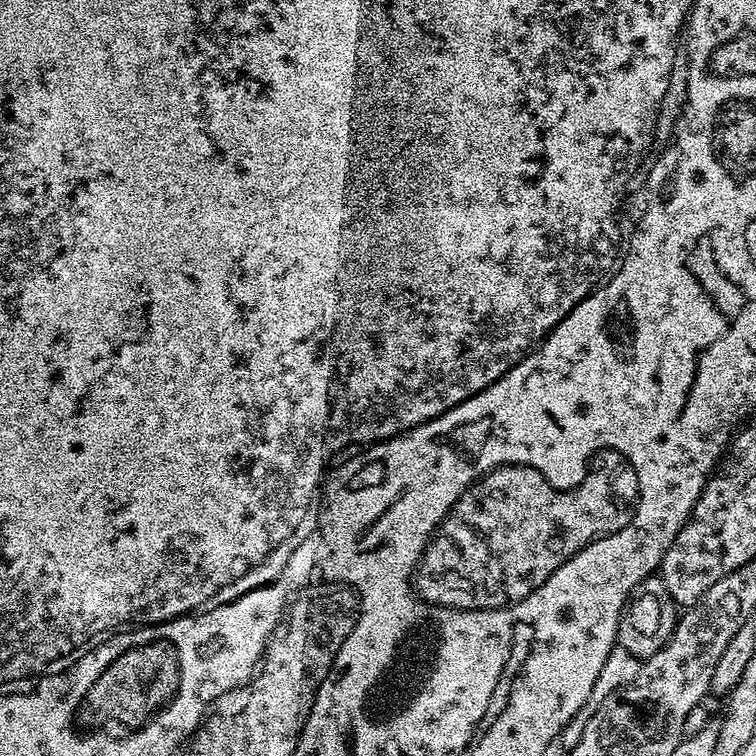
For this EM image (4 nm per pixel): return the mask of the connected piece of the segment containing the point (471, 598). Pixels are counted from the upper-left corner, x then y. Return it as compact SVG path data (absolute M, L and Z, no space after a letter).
M596 444L588 456L584 456L584 468L580 468L580 480L576 484L552 484L552 476L540 468L540 464L528 464L528 460L496 460L496 464L488 464L488 468L480 468L456 496L452 496L452 504L436 516L436 524L424 532L424 544L420 544L420 552L416 552L416 560L412 560L412 568L408 568L408 596L416 600L416 604L424 604L424 608L432 608L432 617L440 612L456 612L456 616L480 616L480 612L512 612L512 608L520 608L520 604L528 604L536 592L544 592L572 560L580 560L588 548L596 548L596 544L604 544L604 540L612 540L612 536L620 536L620 532L628 532L632 524L636 524L636 516L640 516L640 504L644 504L644 488L640 488L640 472L636 472L636 464L632 464L632 456L624 452L624 448L616 448L616 444Z

